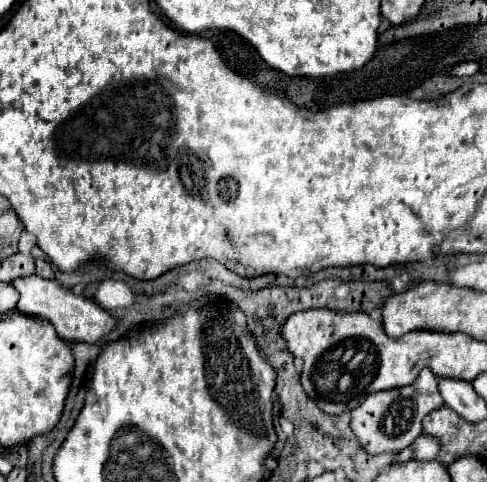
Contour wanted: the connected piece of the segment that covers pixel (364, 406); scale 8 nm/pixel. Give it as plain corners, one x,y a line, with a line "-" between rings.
422,369
416,381
408,387
388,389
380,393
368,395
356,409
350,411
350,427
362,447
368,453
398,453
412,445
412,441
420,435
422,419
432,411
442,407
444,401
438,393
438,381
430,369

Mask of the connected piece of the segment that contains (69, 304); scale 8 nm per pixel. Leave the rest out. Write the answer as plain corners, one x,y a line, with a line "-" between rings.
32,275
32,277
22,277
20,281
14,281
12,285
20,293
18,311
24,315
32,315
32,317
52,321
58,335
68,343
80,343
80,341
82,343
98,343
118,323
118,317
108,313
94,299
88,299
84,295
74,295
70,289
62,287
58,281

